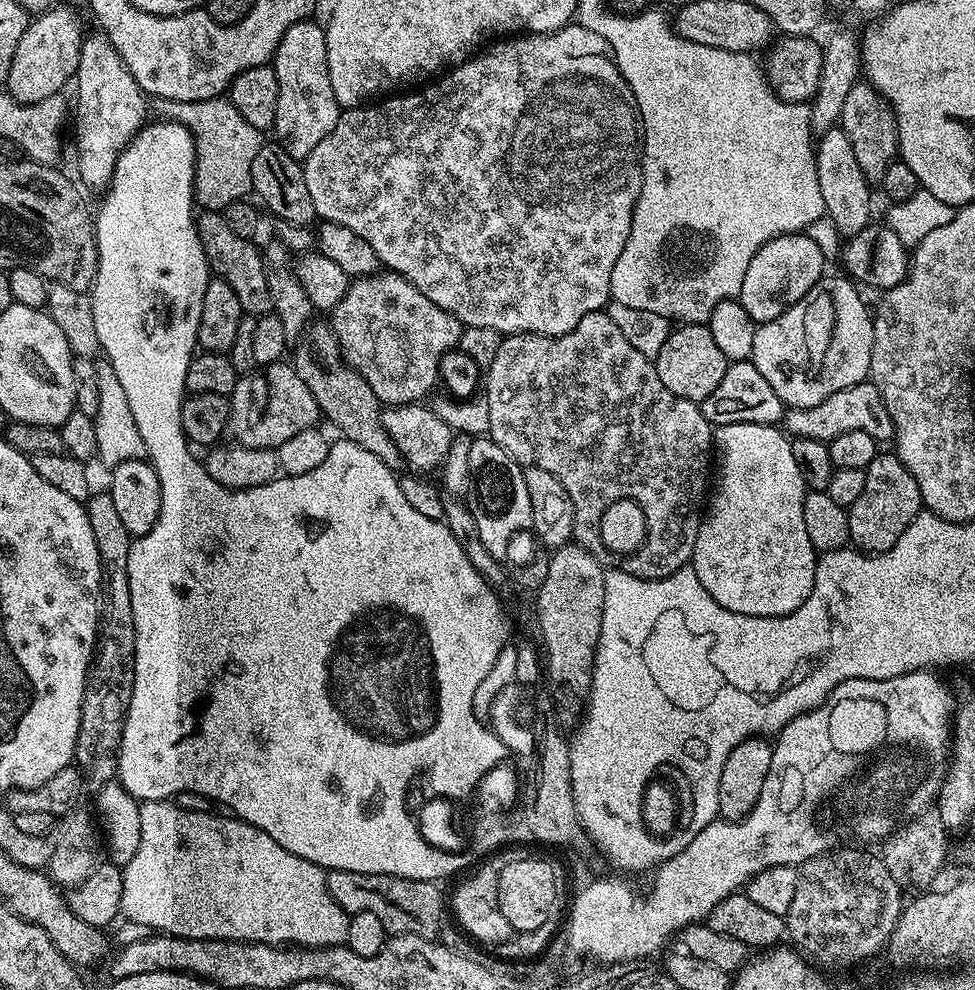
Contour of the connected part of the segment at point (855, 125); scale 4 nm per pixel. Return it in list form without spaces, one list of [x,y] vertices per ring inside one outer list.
[[[857,82],[850,94],[846,94],[838,126],[846,134],[846,138],[850,138],[850,146],[862,174],[870,182],[879,182],[886,174],[886,166],[897,159],[900,147],[896,133],[896,116],[888,100],[872,84]]]

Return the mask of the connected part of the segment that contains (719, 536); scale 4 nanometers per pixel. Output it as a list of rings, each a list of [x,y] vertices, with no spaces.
[[[722,424],[714,432],[714,460],[720,469],[714,472],[714,487],[710,492],[710,499],[706,504],[706,515],[700,521],[698,538],[694,542],[690,566],[694,574],[698,574],[698,582],[706,586],[706,594],[718,602],[726,610],[734,610],[734,614],[747,616],[785,616],[802,606],[806,598],[810,598],[810,590],[814,590],[816,577],[816,562],[818,553],[810,542],[810,534],[806,534],[806,522],[802,519],[802,506],[806,485],[802,474],[798,470],[798,462],[794,462],[792,440],[779,427],[770,424]]]

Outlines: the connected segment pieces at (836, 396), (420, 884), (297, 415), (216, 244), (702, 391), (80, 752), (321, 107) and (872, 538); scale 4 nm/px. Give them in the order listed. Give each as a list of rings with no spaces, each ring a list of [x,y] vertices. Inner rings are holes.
[[[870,382],[846,386],[846,390],[830,394],[830,398],[822,398],[818,406],[788,408],[782,428],[792,438],[814,438],[825,442],[838,438],[838,434],[847,434],[850,430],[866,430],[866,434],[878,442],[891,441],[894,436],[890,410],[886,410],[882,394]]]
[[[331,870],[328,872],[328,889],[349,914],[369,912],[376,915],[384,929],[390,934],[414,934],[435,937],[440,928],[440,919],[446,916],[446,896],[439,892],[431,880],[411,880],[386,874],[358,874],[354,870]]]
[[[291,363],[265,364],[262,370],[241,375],[237,379],[230,397],[227,435],[247,448],[278,450],[282,442],[294,438],[294,434],[317,427],[321,416],[318,402],[314,394],[310,394],[310,386],[298,378]]]
[[[207,210],[199,213],[196,221],[198,238],[202,242],[202,250],[208,259],[208,267],[219,279],[234,290],[234,295],[240,303],[241,313],[250,316],[266,316],[272,312],[270,302],[270,286],[266,284],[266,266],[264,253],[259,247],[255,248],[252,240],[242,238],[226,226],[226,218],[219,212]]]
[[[702,323],[673,327],[654,363],[658,378],[662,378],[662,386],[666,386],[670,394],[699,402],[714,394],[714,389],[718,382],[722,382],[722,374],[726,374],[730,362],[722,350],[718,350],[718,342],[714,342],[714,334],[710,334],[707,323]]]
[[[93,491],[86,501],[90,530],[94,530],[94,542],[98,546],[100,559],[100,617],[96,627],[96,648],[92,652],[92,661],[88,667],[86,686],[82,694],[82,718],[78,726],[78,742],[76,743],[75,767],[86,781],[87,787],[99,790],[116,776],[116,763],[122,742],[124,719],[130,706],[130,698],[134,690],[134,658],[136,657],[136,635],[134,634],[134,606],[130,602],[130,582],[128,581],[128,559],[130,546],[134,537],[122,523],[111,491]]]
[[[309,18],[290,26],[278,42],[276,55],[271,61],[278,74],[278,110],[276,111],[275,139],[298,161],[304,161],[334,130],[341,114],[340,103],[334,98],[330,86],[330,66],[326,62],[326,34],[321,25]]]
[[[881,451],[870,462],[870,466],[864,469],[866,474],[866,486],[848,510],[848,538],[859,551],[875,554],[890,550],[898,538],[902,538],[902,530],[910,526],[910,522],[916,519],[922,511],[922,501],[918,482],[914,480],[914,474],[906,470],[906,466],[895,451]]]

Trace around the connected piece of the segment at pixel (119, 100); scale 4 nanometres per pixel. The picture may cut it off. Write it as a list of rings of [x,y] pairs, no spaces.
[[[103,34],[85,35],[81,42],[81,58],[74,77],[74,124],[76,120],[76,172],[85,188],[107,189],[114,166],[122,150],[140,133],[149,119],[150,100],[134,82],[134,74],[122,62],[118,50]]]

